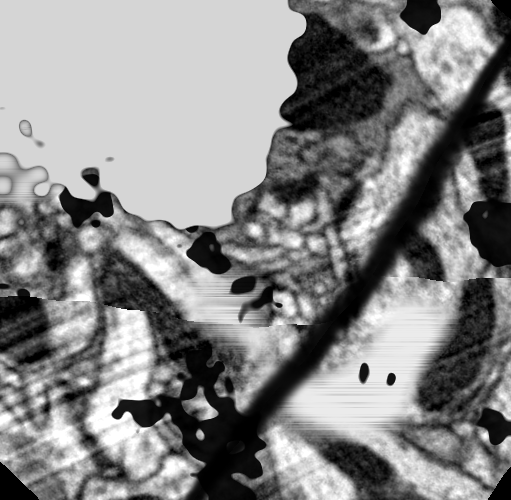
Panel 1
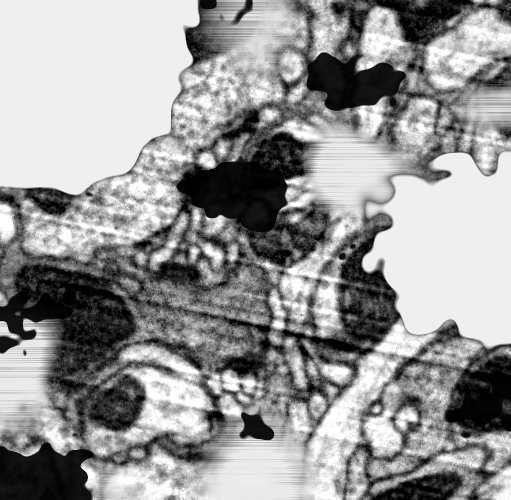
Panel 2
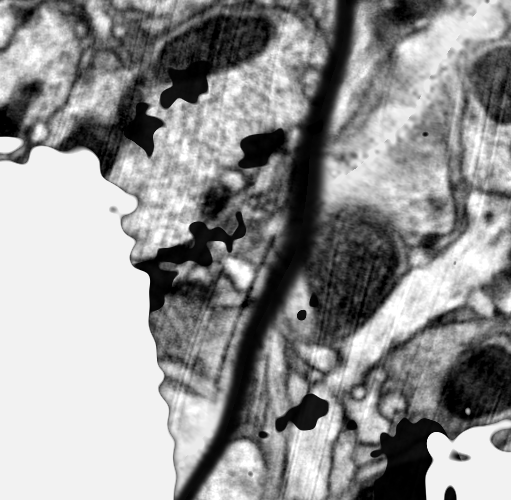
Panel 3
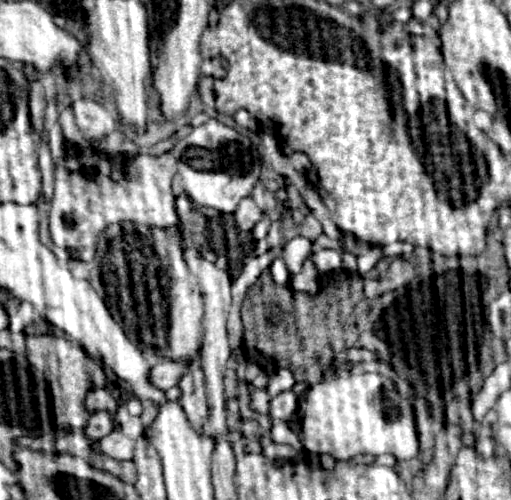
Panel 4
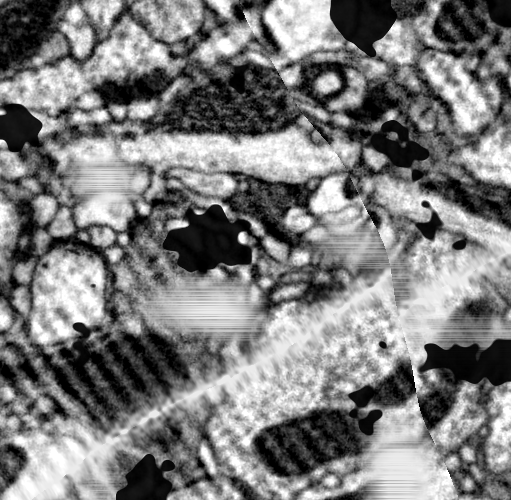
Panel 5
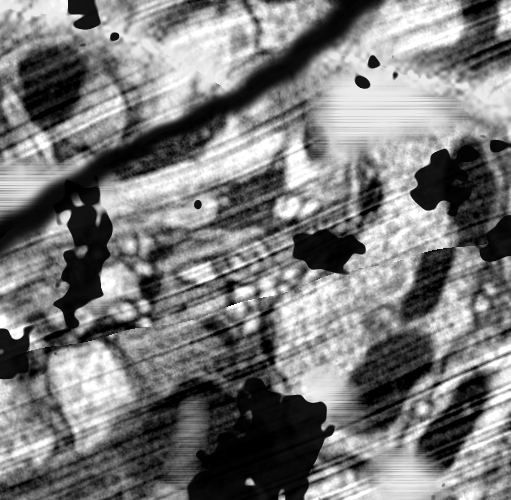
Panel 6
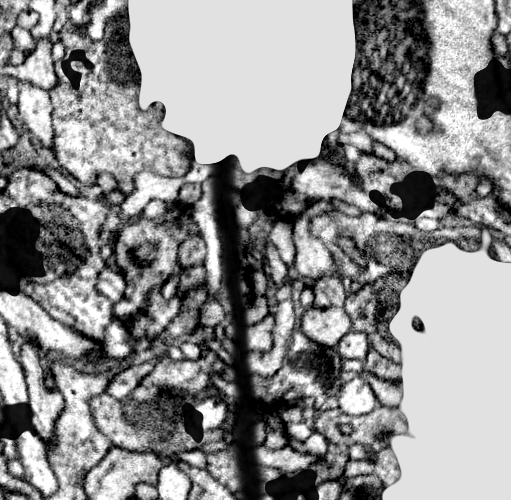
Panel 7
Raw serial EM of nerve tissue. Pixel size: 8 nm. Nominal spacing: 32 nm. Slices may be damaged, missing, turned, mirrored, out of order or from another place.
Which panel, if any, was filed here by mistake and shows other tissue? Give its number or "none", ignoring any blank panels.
7

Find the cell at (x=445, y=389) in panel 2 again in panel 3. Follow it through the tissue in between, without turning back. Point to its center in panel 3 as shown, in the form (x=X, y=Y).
(x=425, y=362)

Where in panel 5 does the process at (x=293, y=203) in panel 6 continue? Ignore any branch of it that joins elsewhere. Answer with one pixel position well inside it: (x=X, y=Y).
(x=295, y=219)

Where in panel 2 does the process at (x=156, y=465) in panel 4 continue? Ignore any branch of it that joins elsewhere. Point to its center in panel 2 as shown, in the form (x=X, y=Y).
(x=359, y=485)

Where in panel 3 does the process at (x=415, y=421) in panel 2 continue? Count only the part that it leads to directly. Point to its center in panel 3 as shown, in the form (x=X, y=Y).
(x=394, y=407)

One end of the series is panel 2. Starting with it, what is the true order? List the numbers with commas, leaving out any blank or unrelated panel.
2, 3, 4, 1, 6, 5

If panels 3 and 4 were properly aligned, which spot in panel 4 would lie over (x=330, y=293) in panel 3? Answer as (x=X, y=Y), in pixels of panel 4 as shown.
(x=154, y=312)

